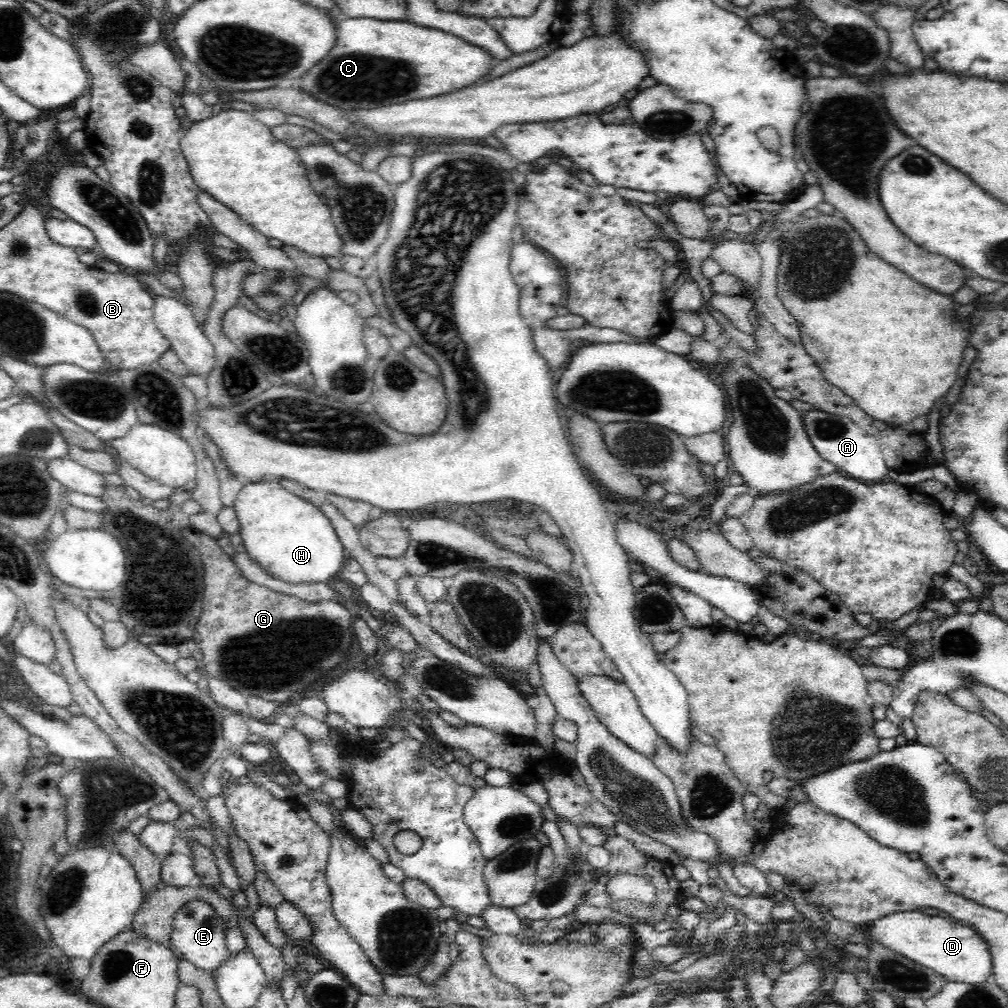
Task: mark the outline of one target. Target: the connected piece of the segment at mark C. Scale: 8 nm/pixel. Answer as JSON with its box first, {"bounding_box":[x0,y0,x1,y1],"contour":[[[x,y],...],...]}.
{"bounding_box":[299,17,492,112],"contour":[[[349,17],[335,26],[335,40],[336,46],[328,52],[328,56],[302,76],[302,84],[299,88],[302,88],[305,94],[310,94],[312,98],[346,112],[404,104],[406,100],[430,99],[452,93],[483,81],[483,77],[491,69],[492,56],[487,50],[468,44],[452,33],[418,26],[410,20]]]}

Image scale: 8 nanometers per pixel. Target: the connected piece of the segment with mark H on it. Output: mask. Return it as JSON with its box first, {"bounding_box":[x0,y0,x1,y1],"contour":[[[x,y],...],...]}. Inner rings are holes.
{"bounding_box":[234,480,347,584],"contour":[[[261,480],[254,484],[246,484],[237,494],[234,512],[240,526],[238,532],[246,553],[254,562],[262,566],[270,575],[292,584],[308,584],[309,582],[331,582],[334,574],[345,564],[347,552],[340,543],[330,520],[314,503],[302,499],[294,492],[282,487],[278,481]]]}

